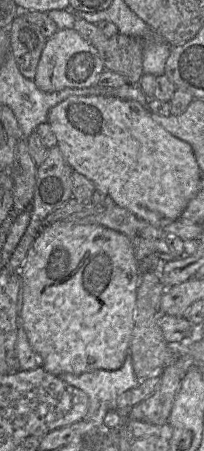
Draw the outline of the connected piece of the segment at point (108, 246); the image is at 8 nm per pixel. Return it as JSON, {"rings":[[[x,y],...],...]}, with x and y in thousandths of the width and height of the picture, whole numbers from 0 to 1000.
{"rings":[[[279,490],[206,503],[147,545],[123,579],[93,599],[93,650],[83,698],[137,749],[157,776],[186,787],[201,814],[235,827],[294,836],[309,829],[392,831],[466,820],[554,823],[593,816],[632,785],[657,696],[667,683],[681,603],[642,534],[578,512],[466,497],[382,497],[343,490]]]}

